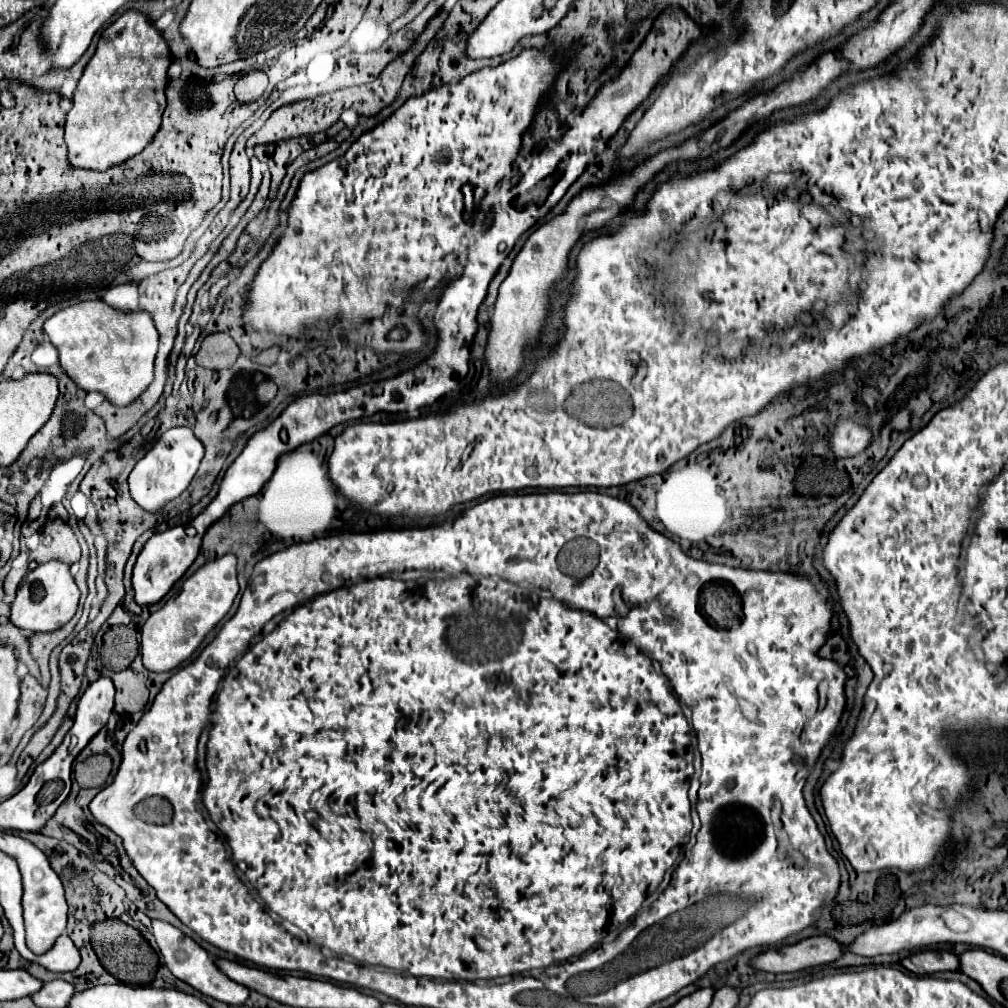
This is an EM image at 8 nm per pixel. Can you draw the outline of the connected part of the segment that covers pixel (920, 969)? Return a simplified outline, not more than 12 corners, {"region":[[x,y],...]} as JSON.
{"region":[[918,951],[902,959],[916,975],[956,971],[950,951]]}

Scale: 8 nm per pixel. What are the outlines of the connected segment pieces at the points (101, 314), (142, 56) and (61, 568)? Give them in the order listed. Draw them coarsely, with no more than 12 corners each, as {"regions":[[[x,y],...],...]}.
{"regions":[[[102,299],[44,331],[84,391],[128,405],[152,381],[146,311]],[[142,11],[102,31],[64,125],[74,167],[150,143],[170,45]],[[60,561],[22,579],[10,621],[34,633],[74,617],[80,589]]]}

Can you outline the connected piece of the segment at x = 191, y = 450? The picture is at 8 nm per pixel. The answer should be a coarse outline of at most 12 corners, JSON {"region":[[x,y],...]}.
{"region":[[168,429],[128,477],[132,499],[158,511],[192,481],[204,445]]}

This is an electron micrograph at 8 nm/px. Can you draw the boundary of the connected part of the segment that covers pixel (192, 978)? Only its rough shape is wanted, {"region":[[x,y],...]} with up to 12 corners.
{"region":[[152,921],[174,977],[206,997],[244,1005],[250,989],[228,979],[194,939]]}

